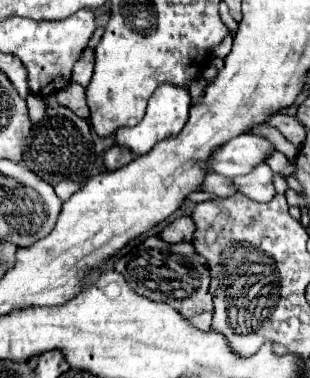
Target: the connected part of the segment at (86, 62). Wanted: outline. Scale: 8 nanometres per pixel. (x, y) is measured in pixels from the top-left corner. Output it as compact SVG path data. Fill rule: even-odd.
M86 48L80 56L80 60L74 64L74 72L72 72L72 84L80 84L86 86L92 78L92 70L94 70L94 50Z

